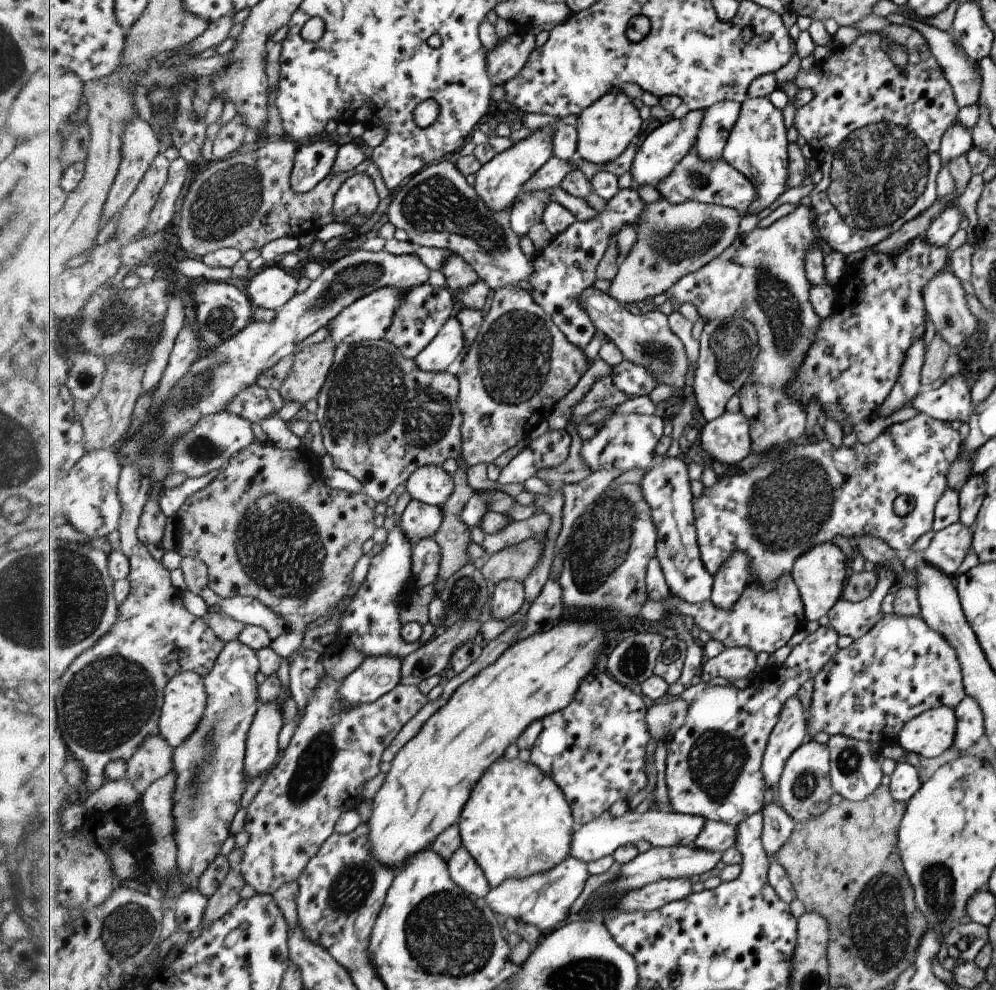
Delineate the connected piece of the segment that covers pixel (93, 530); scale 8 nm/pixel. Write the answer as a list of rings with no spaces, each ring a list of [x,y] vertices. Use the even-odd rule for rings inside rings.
[[[117,448],[87,452],[84,458],[71,470],[68,482],[67,500],[68,520],[80,532],[91,537],[107,537],[113,530],[118,530],[122,516],[122,503],[118,494],[121,456]]]

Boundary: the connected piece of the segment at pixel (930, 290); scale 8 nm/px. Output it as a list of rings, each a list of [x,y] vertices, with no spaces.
[[[949,270],[940,271],[933,279],[930,279],[926,285],[922,287],[922,302],[924,312],[929,320],[933,323],[935,331],[948,342],[951,347],[963,343],[971,334],[975,335],[979,322],[966,308],[964,300],[964,291],[960,286],[960,281],[950,274]]]

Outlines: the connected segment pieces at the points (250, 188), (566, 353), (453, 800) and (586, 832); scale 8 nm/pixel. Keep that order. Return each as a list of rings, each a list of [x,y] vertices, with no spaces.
[[[280,138],[275,142],[267,141],[261,148],[253,152],[237,153],[229,156],[226,160],[215,161],[212,166],[207,167],[195,178],[181,200],[175,225],[182,253],[195,258],[203,258],[226,247],[234,247],[242,252],[251,249],[260,251],[267,242],[276,238],[291,236],[299,239],[304,234],[316,233],[325,224],[336,222],[334,220],[335,196],[338,195],[344,183],[360,173],[367,174],[376,183],[381,198],[387,198],[391,194],[378,166],[370,158],[367,158],[358,168],[344,174],[330,173],[327,179],[323,180],[313,192],[296,194],[290,186],[290,177],[294,172],[298,150],[298,144],[290,139]]]
[[[515,285],[498,289],[479,337],[465,354],[457,372],[460,383],[458,406],[462,413],[462,457],[466,463],[491,464],[509,448],[528,439],[541,422],[549,422],[558,403],[578,386],[591,362],[593,360],[587,363],[583,350],[567,339],[532,292]]]
[[[569,616],[568,618],[563,617],[553,628],[539,632],[523,641],[515,642],[491,667],[485,668],[478,676],[463,684],[463,687],[455,692],[455,695],[449,700],[449,703],[429,718],[429,721],[423,726],[419,734],[393,760],[392,768],[386,774],[383,787],[379,790],[379,793],[372,802],[372,814],[367,822],[370,826],[370,852],[375,857],[378,857],[378,860],[382,861],[382,864],[386,865],[386,868],[395,869],[395,872],[397,872],[401,866],[407,863],[407,860],[413,859],[417,854],[431,848],[438,837],[443,835],[443,832],[446,832],[451,826],[459,824],[462,819],[463,810],[465,810],[467,802],[469,801],[470,794],[474,792],[479,780],[482,780],[482,777],[485,775],[485,770],[503,758],[505,752],[507,752],[507,748],[517,742],[523,735],[523,732],[527,731],[527,728],[532,723],[540,719],[543,720],[555,712],[563,711],[572,704],[572,701],[578,694],[578,689],[582,686],[583,680],[586,680],[587,676],[590,676],[590,673],[594,671],[597,656],[603,652],[608,653],[604,648],[603,639],[605,638],[604,633],[612,628],[615,628],[614,623],[610,623],[610,621],[605,621],[604,619],[601,619],[598,623],[594,623],[576,621],[574,620],[574,616]]]
[[[628,810],[622,817],[615,818],[605,812],[584,826],[577,827],[571,844],[570,857],[587,864],[613,855],[621,846],[636,845],[639,840],[648,841],[652,847],[690,846],[701,835],[706,819],[688,813],[661,812],[649,810],[643,814]]]

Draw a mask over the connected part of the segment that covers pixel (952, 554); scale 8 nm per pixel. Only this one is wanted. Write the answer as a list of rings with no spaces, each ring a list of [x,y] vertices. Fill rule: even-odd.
[[[959,522],[937,531],[929,546],[918,554],[919,559],[947,577],[954,578],[970,547],[970,532],[970,527]]]

